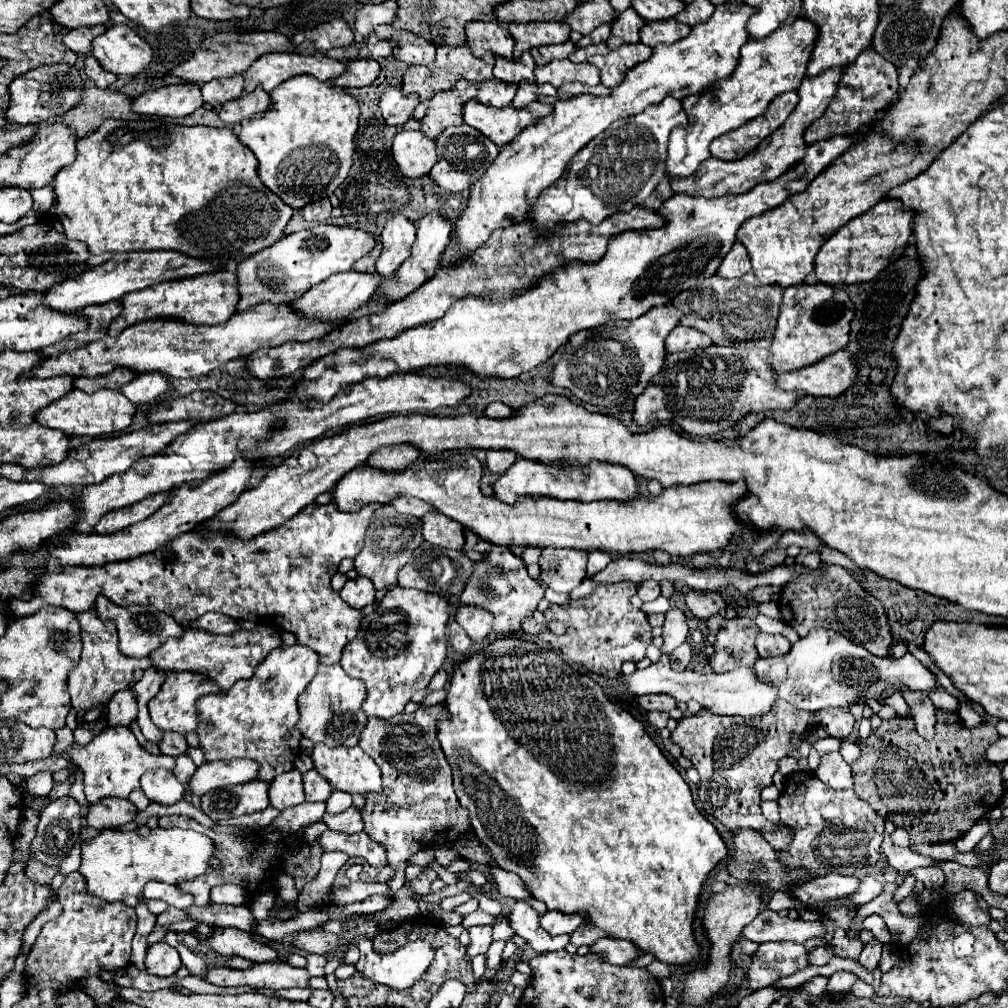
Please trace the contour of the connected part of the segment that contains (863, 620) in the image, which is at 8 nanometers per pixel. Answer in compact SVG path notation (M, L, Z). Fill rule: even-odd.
M825 566L821 574L795 574L779 594L779 610L783 622L795 628L799 636L805 636L815 626L831 628L851 642L861 644L875 656L887 656L893 644L883 604L875 596L865 592L861 584L841 566Z

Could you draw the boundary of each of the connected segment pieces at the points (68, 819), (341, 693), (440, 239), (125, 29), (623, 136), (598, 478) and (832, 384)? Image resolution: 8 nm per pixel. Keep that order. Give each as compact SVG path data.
M63 796L53 800L41 814L37 836L31 844L33 858L47 864L61 864L63 856L69 854L81 832L81 806L71 798Z
M321 664L317 670L317 676L299 696L301 718L299 718L297 728L311 742L323 742L327 746L339 746L339 744L355 746L367 722L367 716L361 710L363 700L365 700L365 684L361 680L349 678L339 664L333 664L333 666Z
M431 212L431 214L423 216L423 218L417 222L417 240L415 240L415 244L413 244L411 256L399 266L399 270L397 270L395 276L383 278L383 282L381 282L381 286L375 290L375 294L387 296L389 300L401 300L401 298L409 296L415 288L419 288L423 282L427 282L427 280L435 274L435 270L439 268L441 254L443 254L443 250L445 250L447 244L449 244L449 234L451 234L451 224L449 224L449 220L447 220L441 212Z
M127 24L109 26L105 34L95 38L91 54L107 72L117 76L135 76L153 60L149 44Z
M665 98L659 104L653 104L651 108L645 108L643 112L639 112L637 116L631 118L623 118L617 120L613 126L609 126L601 136L597 136L591 142L591 152L595 158L587 158L589 148L581 148L579 154L573 156L567 174L563 178L563 184L553 184L551 188L545 188L537 200L537 204L533 206L533 210L529 212L529 218L533 218L541 228L551 230L557 222L573 222L577 218L585 218L591 224L597 224L601 218L605 218L603 214L615 214L615 212L629 212L631 208L639 206L645 202L645 198L657 188L659 180L667 174L667 142L669 142L669 134L675 126L685 126L687 124L687 116L681 108L681 102L675 98Z
M517 458L515 464L495 482L495 496L503 502L515 502L519 496L551 496L557 500L577 500L577 502L593 502L593 500L631 500L639 496L635 476L629 468L619 464L591 464L589 472L559 472L559 466L539 464L539 460L523 460Z
M839 350L819 364L799 368L799 372L773 372L777 386L783 390L803 390L811 396L839 396L855 384L857 368L845 350Z

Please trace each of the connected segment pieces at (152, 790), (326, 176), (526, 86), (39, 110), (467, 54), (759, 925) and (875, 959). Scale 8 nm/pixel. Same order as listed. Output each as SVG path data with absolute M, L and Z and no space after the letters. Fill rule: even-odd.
M165 768L147 770L141 776L141 788L149 800L155 800L161 804L175 804L185 794L185 786L173 776L171 770L165 770Z
M303 74L279 84L271 92L271 104L263 114L241 122L239 140L255 154L259 162L257 174L261 182L273 194L277 194L287 206L299 210L309 202L331 196L333 190L343 184L353 164L353 152L355 152L353 136L357 132L357 126L359 126L359 106L353 96L327 82L315 80L315 76Z
M523 82L523 84L519 84L519 90L517 90L517 94L515 94L515 98L513 98L511 104L515 108L525 108L533 100L537 100L537 84Z
M51 64L51 66L39 66L31 72L25 72L23 76L15 78L11 82L11 90L15 90L15 98L11 98L11 104L5 112L5 120L11 124L35 124L49 122L67 110L71 110L81 100L83 90L83 78L77 66L67 64Z
M443 44L443 46L437 46L437 58L433 64L407 68L407 72L403 76L403 92L405 94L415 92L421 96L421 100L429 100L435 96L435 92L453 88L457 76L463 76L463 78L473 80L473 82L481 82L481 80L491 78L493 64L495 64L495 58L491 56L491 52L487 52L487 56L483 56L483 58L477 58L477 56L471 56L471 50L467 48L467 44L461 44L461 46L445 46Z
M763 908L759 916L743 928L743 936L747 940L753 940L757 944L763 942L795 942L805 944L809 938L823 940L825 936L825 924L821 920L807 922L807 920L789 920L787 916L779 916L777 912Z
M877 938L869 940L859 956L859 962L867 968L867 970L873 970L877 964L879 964L879 958L881 958L881 948L883 948L883 942L879 942Z

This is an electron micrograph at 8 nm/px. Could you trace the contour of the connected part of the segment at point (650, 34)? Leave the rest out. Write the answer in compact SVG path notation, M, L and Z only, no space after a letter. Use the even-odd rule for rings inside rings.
M677 18L673 20L651 20L641 28L641 42L647 46L655 44L673 44L689 34L691 26L679 22Z

